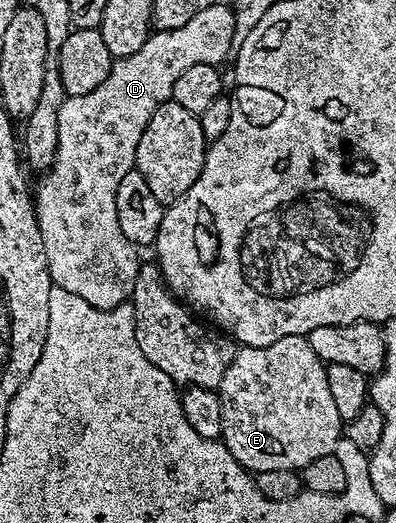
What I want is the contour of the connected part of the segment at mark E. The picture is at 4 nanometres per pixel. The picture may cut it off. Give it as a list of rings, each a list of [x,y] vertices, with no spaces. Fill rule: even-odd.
[[[286,336],[260,348],[240,347],[217,391],[223,427],[221,443],[236,462],[252,474],[265,470],[301,470],[316,458],[332,455],[344,435],[345,421],[337,414],[337,406],[329,394],[327,365],[313,354],[313,346],[309,346],[306,336]]]

